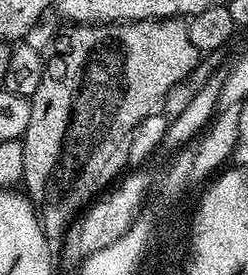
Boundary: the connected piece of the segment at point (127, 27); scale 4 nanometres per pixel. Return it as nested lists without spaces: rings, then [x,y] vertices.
[[[182,17],[146,18],[140,22],[112,22],[110,24],[71,24],[66,28],[68,30],[63,30],[56,36],[55,43],[51,46],[51,55],[50,52],[46,55],[44,78],[38,85],[37,92],[30,97],[31,119],[29,128],[21,139],[25,148],[25,168],[21,186],[35,205],[41,228],[51,240],[62,239],[71,223],[78,218],[81,212],[87,210],[120,177],[119,169],[123,166],[123,158],[119,155],[119,149],[123,150],[128,145],[129,139],[138,125],[147,120],[151,114],[160,113],[170,89],[178,82],[187,81],[190,73],[201,59],[201,51],[193,48],[193,40],[189,40],[187,22]]]

